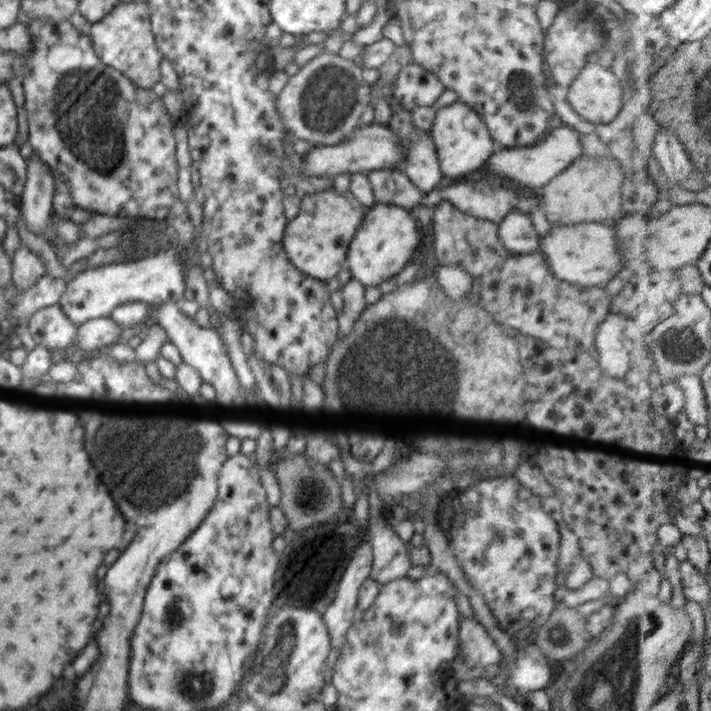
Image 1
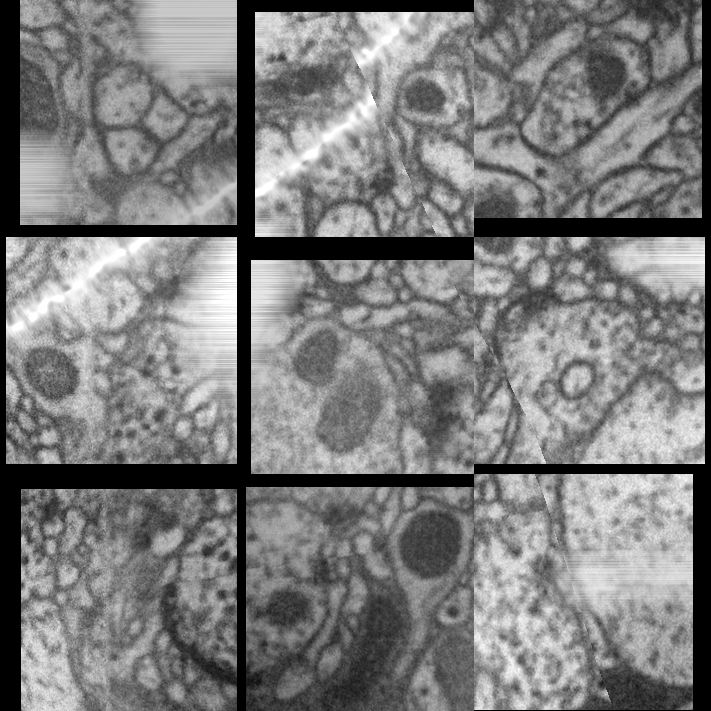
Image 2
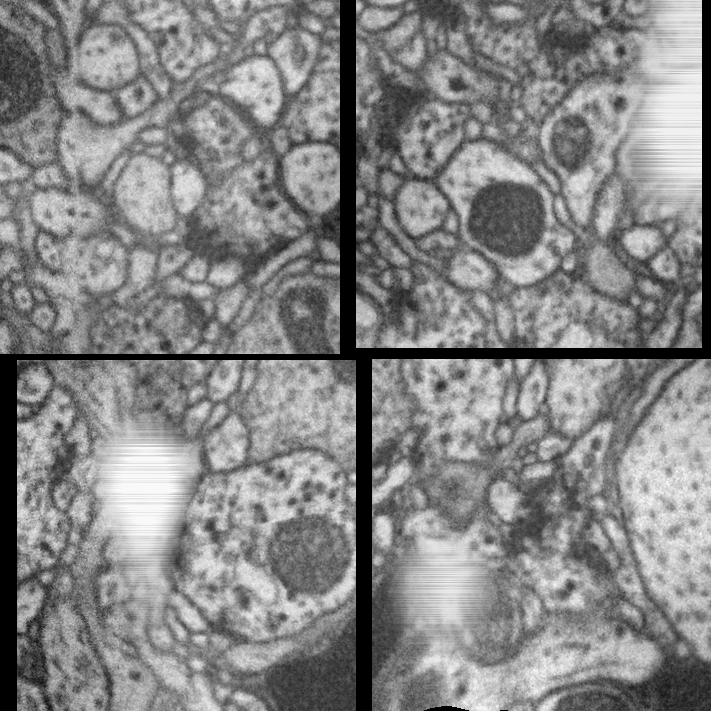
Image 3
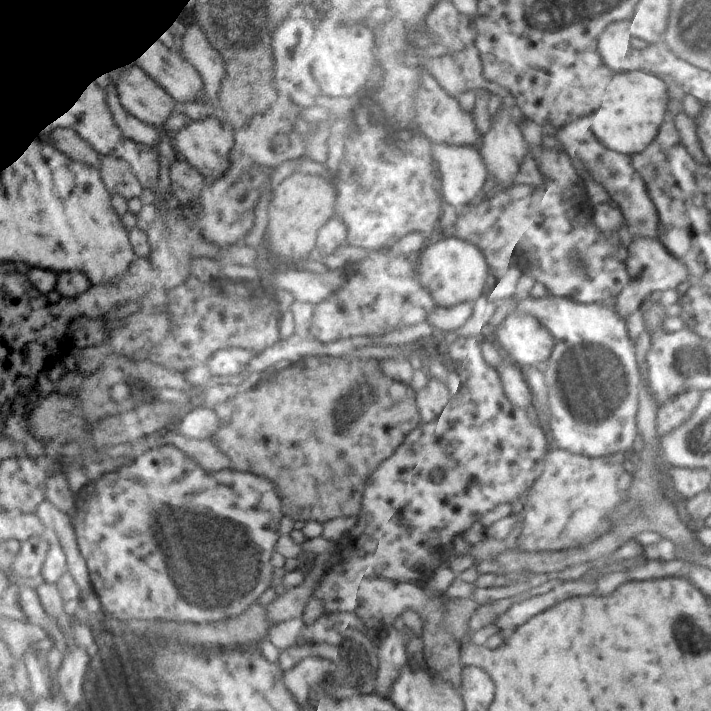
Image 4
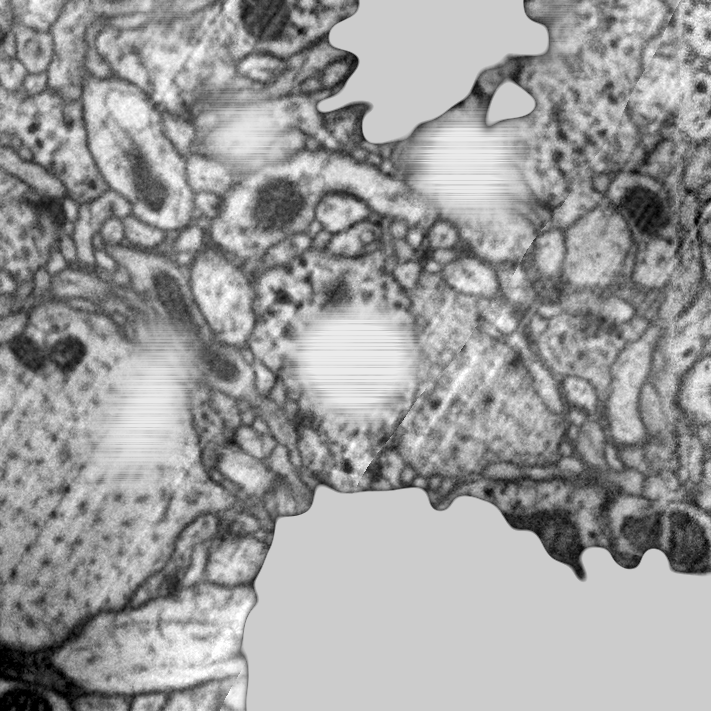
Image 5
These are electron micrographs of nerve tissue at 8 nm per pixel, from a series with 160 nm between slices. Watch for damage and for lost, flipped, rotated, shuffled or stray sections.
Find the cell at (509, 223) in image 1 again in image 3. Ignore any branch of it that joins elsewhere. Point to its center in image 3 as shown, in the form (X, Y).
(190, 187)

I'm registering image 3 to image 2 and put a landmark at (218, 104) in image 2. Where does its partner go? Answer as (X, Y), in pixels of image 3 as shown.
(204, 64)

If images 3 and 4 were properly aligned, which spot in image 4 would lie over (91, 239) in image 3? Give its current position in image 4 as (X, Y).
(231, 204)

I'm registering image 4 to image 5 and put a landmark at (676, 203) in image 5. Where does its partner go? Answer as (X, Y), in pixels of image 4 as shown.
(249, 149)

